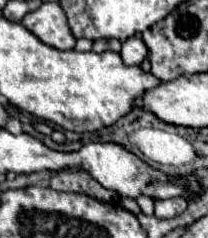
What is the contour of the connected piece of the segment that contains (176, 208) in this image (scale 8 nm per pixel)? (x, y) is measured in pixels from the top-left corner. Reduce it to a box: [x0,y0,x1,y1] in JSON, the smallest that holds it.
[154,198,188,218]

